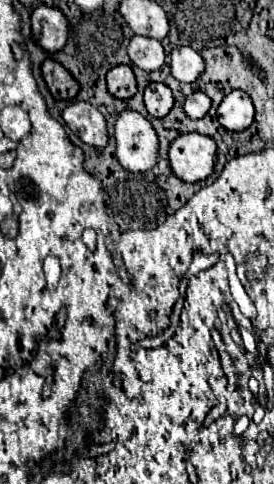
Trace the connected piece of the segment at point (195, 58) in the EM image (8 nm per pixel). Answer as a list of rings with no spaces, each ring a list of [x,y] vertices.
[[[190,46],[174,48],[170,54],[170,70],[178,82],[194,82],[204,72],[202,56]]]

